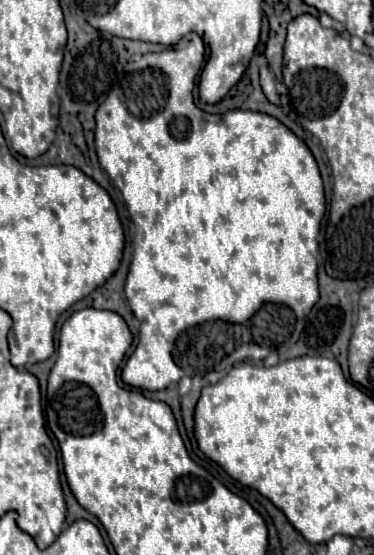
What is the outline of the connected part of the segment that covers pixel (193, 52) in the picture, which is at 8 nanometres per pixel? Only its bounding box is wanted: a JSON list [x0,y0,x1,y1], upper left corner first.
[95,41,325,391]

